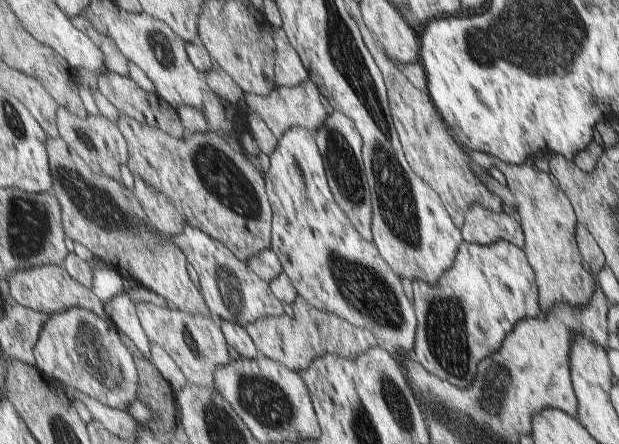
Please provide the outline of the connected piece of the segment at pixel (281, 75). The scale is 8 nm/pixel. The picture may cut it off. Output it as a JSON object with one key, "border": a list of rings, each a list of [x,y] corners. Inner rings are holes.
{"border":[[[272,27],[272,40],[275,44],[273,67],[276,86],[290,88],[302,84],[306,78],[309,78],[308,71],[282,27]]]}

